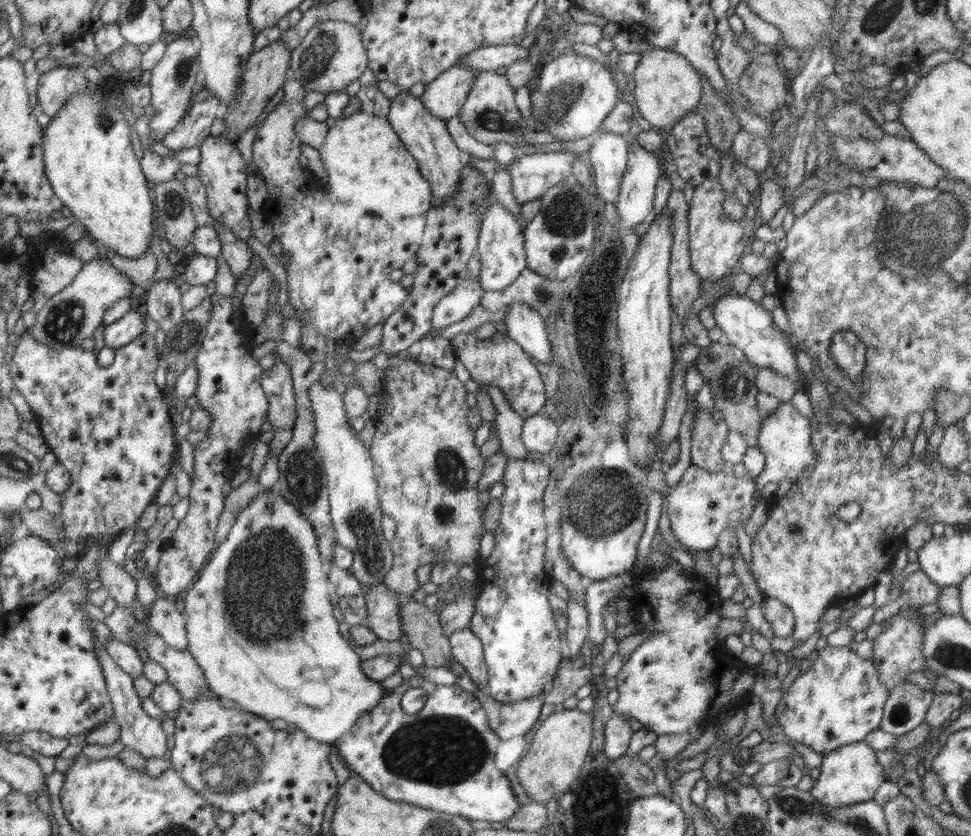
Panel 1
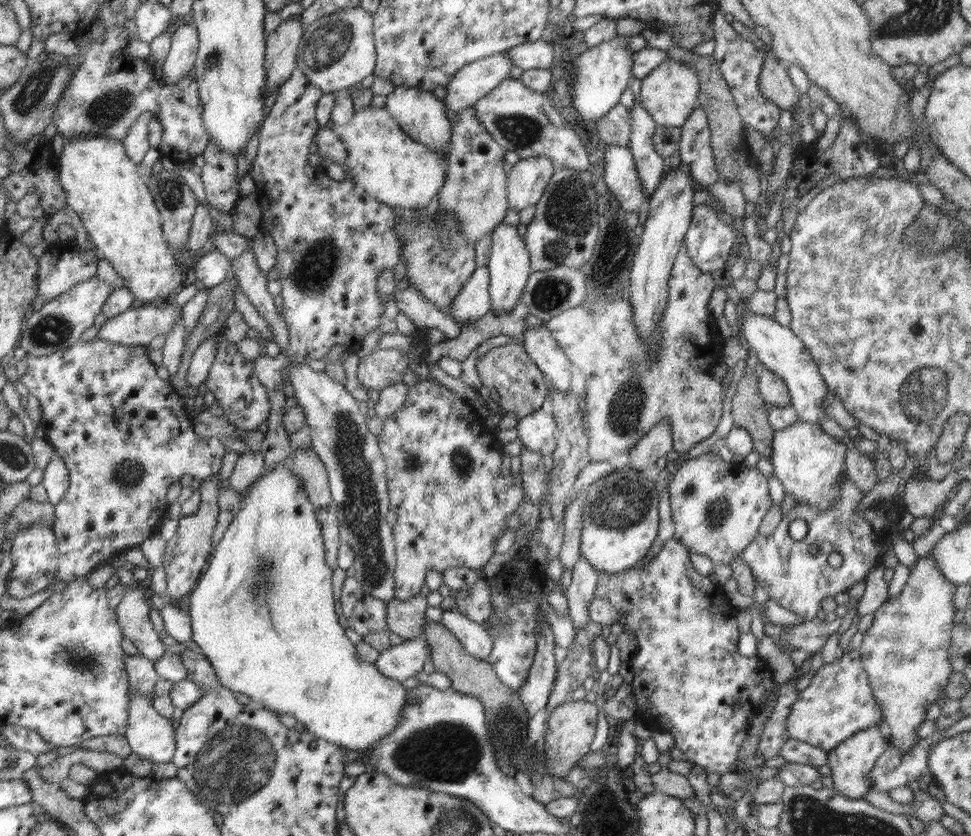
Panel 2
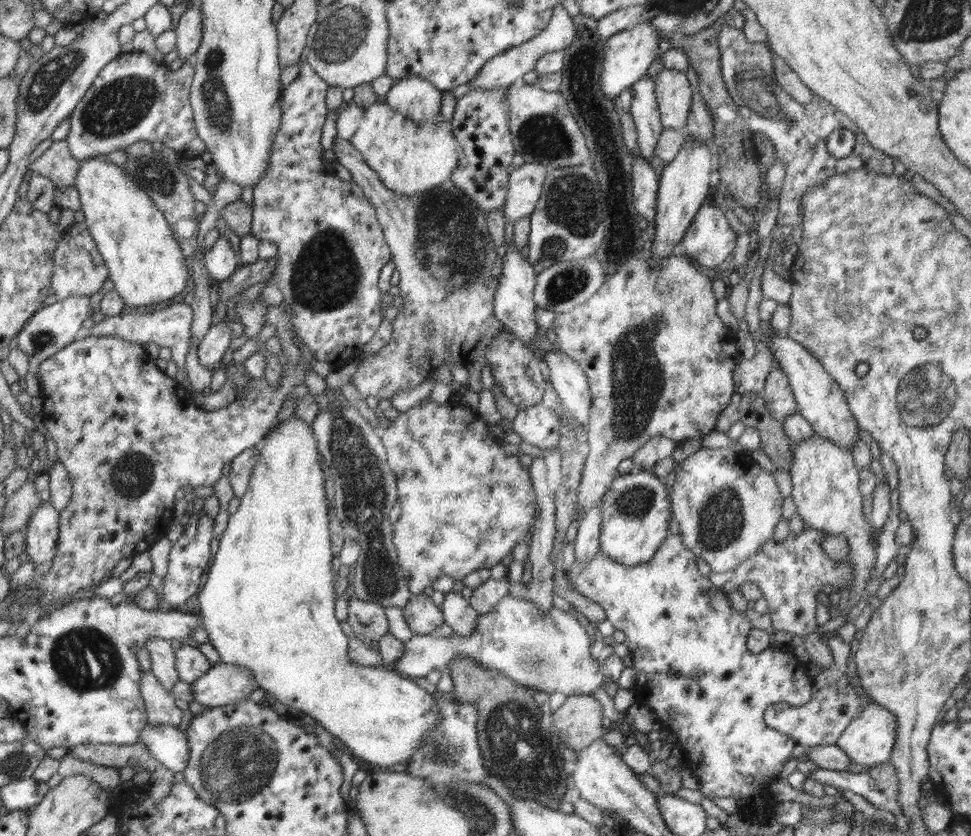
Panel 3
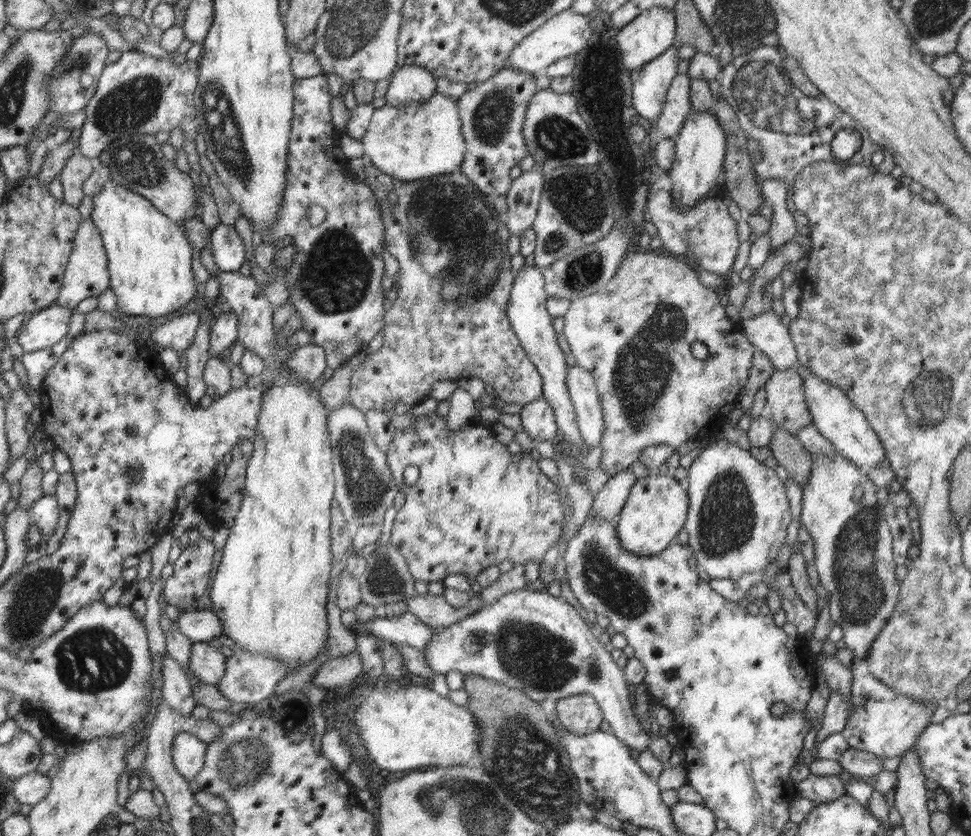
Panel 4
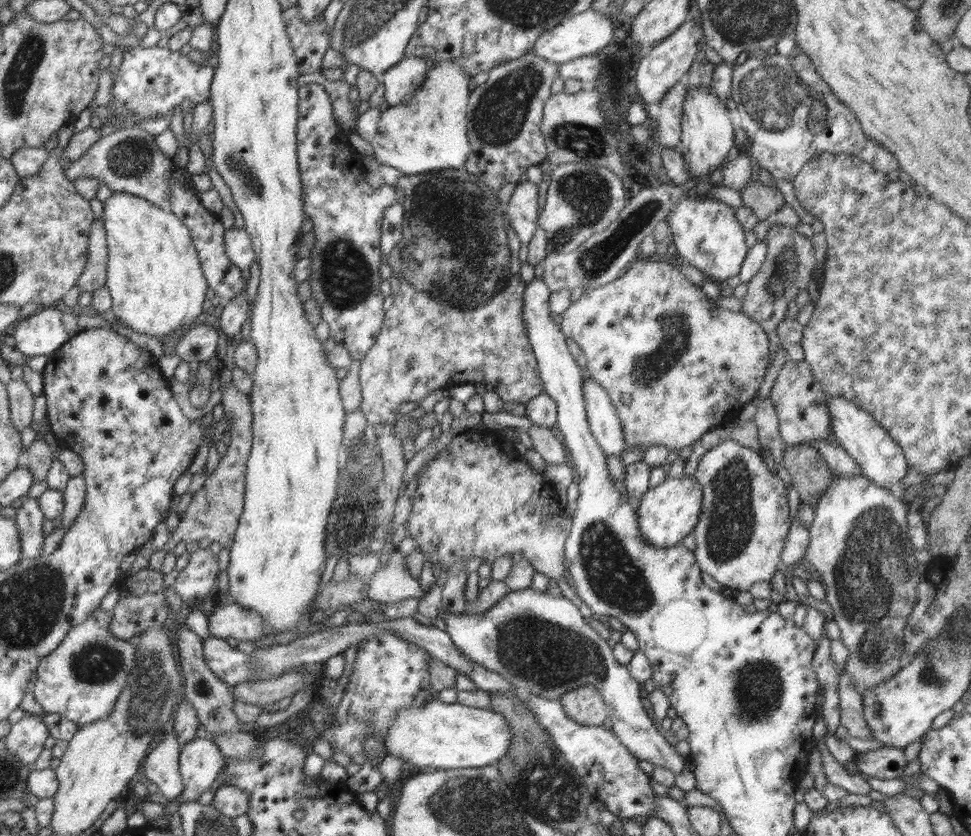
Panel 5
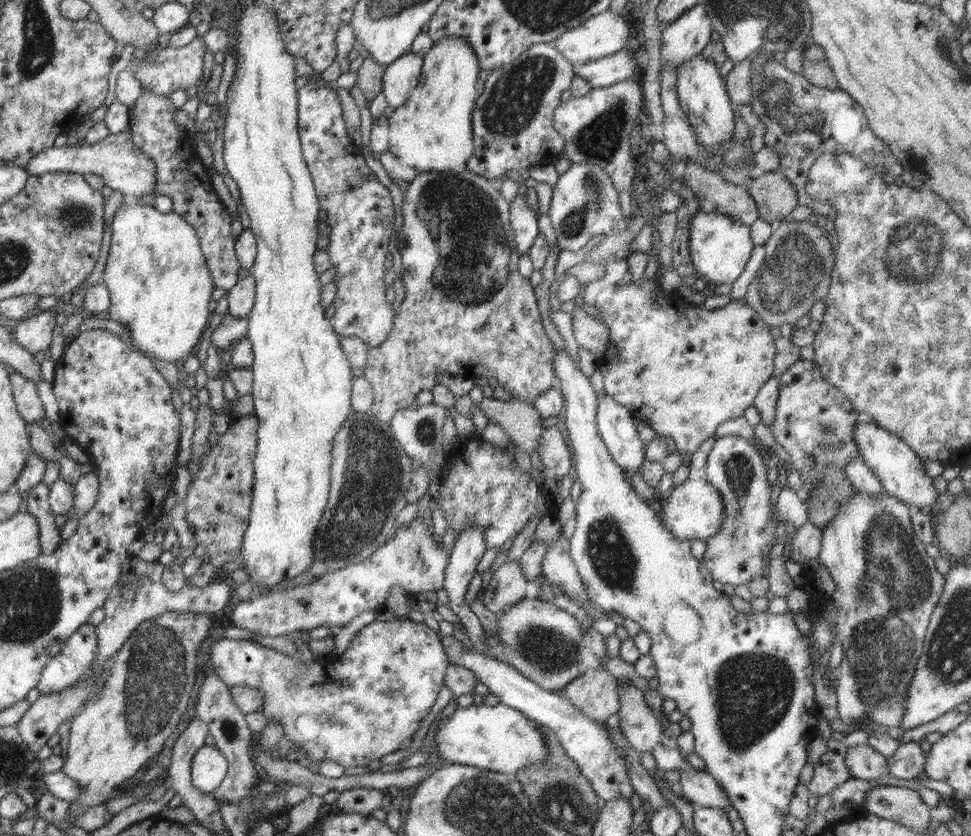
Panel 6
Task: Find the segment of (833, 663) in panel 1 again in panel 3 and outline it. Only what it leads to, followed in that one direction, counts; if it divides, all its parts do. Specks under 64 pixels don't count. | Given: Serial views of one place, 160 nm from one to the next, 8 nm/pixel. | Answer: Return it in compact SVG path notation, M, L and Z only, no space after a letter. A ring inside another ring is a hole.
M847 671L828 688L818 687L811 699L802 706L790 706L785 702L778 702L768 706L764 713L765 723L774 730L787 734L797 744L807 747L835 744L836 739L848 728L853 718L859 715L863 705L863 687L859 677L851 679Z

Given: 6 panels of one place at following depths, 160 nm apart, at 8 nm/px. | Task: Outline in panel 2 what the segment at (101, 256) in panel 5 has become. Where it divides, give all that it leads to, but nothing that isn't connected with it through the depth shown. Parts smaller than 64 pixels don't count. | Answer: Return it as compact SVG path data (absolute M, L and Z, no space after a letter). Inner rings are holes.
M57 238L54 242L50 242L38 263L38 295L34 298L32 311L40 311L48 302L58 298L60 294L68 292L70 288L84 279L96 277L100 258L100 253L77 248L70 240L61 242Z

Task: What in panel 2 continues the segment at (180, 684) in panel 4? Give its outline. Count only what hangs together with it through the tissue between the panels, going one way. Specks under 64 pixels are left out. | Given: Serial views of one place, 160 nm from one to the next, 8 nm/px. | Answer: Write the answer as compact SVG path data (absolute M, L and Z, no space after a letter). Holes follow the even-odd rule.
M123 585L125 589L119 596L119 603L115 608L117 623L123 636L131 640L139 653L155 663L164 652L164 643L160 634L154 630L149 619L150 606L146 603L145 591L142 585L132 587Z

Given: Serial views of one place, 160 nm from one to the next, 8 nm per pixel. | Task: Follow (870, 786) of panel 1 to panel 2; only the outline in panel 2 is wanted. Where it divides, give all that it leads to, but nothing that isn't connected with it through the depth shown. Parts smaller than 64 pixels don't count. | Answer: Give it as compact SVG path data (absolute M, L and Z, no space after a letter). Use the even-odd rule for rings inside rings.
M877 724L877 726L871 726L871 728L857 732L854 736L849 736L836 748L827 751L827 765L830 766L832 771L833 786L845 798L862 799L864 794L870 792L868 773L872 771L872 767L878 760L878 757L890 746L890 742L888 743L884 739L886 733L885 725Z

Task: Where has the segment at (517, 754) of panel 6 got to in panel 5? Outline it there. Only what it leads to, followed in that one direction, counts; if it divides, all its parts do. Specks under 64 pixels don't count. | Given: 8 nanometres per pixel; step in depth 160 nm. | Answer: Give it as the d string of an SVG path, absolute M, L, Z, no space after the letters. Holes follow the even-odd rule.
M436 697L422 706L399 710L385 734L385 748L387 754L403 758L416 768L432 765L437 770L468 769L496 764L508 752L512 737L507 720L499 712L466 706L457 701L448 704Z

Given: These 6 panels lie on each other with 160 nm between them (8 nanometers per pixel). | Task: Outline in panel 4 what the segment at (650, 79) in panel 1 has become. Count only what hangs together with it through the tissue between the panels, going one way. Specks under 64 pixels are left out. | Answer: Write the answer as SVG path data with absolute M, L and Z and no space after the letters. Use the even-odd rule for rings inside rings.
M678 73L670 83L660 116L654 124L654 129L658 129L663 137L676 138L690 114L690 79L687 74Z

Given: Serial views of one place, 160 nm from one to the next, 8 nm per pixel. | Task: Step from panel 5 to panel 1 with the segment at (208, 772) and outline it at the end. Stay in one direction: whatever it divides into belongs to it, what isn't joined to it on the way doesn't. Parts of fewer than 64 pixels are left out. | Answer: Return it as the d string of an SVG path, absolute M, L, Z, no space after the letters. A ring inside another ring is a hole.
M96 640L95 653L97 654L98 662L100 663L108 694L114 709L113 719L119 724L121 743L129 749L139 752L145 758L154 756L156 758L164 758L164 754L168 752L168 738L162 729L160 719L150 717L142 709L142 698L136 694L133 685L133 678L114 662L114 659L100 646Z

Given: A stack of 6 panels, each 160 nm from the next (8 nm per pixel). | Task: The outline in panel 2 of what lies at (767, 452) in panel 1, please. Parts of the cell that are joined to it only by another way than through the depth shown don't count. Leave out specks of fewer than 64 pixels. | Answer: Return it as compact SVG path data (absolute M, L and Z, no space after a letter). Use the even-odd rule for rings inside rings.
M798 418L789 425L782 430L776 430L774 434L770 458L774 467L773 476L782 482L785 492L791 494L796 502L808 503L819 511L827 511L833 505L846 478L847 446L825 434L820 424L813 425Z

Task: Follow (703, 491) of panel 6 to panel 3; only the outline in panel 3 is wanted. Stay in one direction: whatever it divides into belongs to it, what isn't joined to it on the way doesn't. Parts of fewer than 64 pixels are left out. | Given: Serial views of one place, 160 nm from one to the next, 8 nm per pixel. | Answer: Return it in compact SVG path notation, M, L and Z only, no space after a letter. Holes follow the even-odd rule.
M636 469L619 474L601 498L599 552L626 566L650 561L670 532L668 524L672 514L665 484L654 473Z

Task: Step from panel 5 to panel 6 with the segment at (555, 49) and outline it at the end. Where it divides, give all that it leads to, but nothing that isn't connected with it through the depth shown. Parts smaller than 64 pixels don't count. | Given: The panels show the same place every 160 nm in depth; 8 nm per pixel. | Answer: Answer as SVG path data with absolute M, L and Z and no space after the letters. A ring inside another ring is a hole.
M608 10L590 16L590 18L576 26L576 28L560 34L552 43L564 58L567 58L576 66L618 52L628 42L629 30L628 23L618 13L615 14Z

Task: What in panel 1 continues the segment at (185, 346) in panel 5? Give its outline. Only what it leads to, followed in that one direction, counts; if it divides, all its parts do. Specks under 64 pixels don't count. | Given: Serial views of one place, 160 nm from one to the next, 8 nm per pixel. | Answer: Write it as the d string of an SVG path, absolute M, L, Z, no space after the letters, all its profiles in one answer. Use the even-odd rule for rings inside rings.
M143 309L139 312L129 311L113 324L106 325L106 328L104 328L104 344L117 349L129 344L134 338L138 338L140 334L144 334L145 315Z

